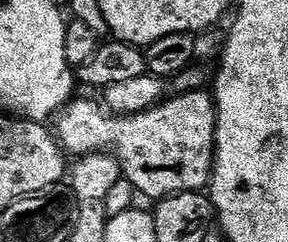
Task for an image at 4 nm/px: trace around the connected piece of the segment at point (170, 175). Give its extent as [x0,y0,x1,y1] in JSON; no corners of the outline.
[54,90,216,202]

